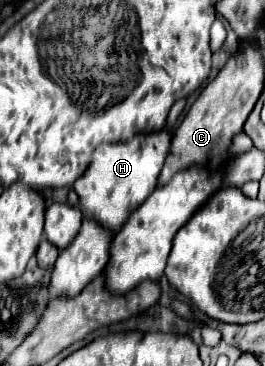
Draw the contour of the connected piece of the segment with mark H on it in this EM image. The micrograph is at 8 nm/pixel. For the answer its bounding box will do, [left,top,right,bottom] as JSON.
[73,128,171,232]

